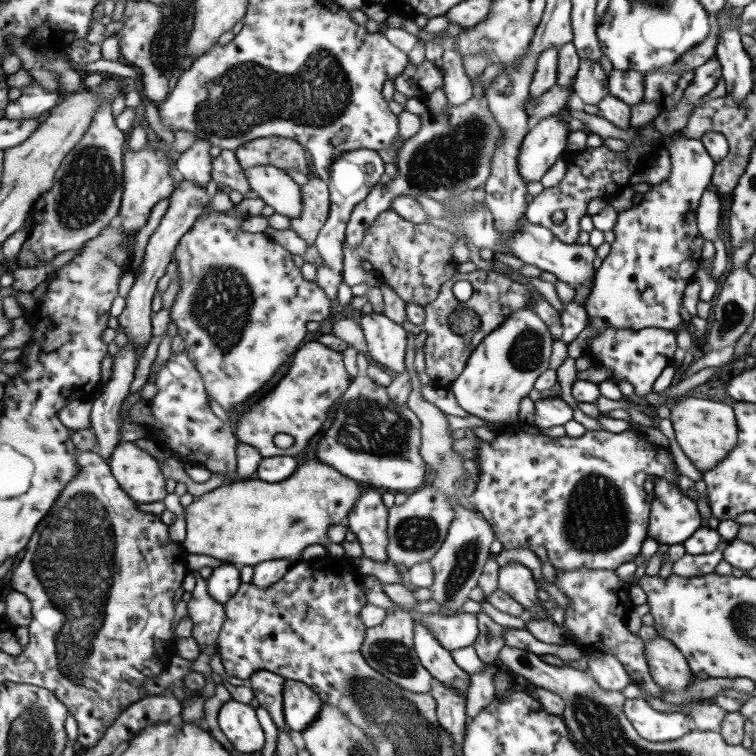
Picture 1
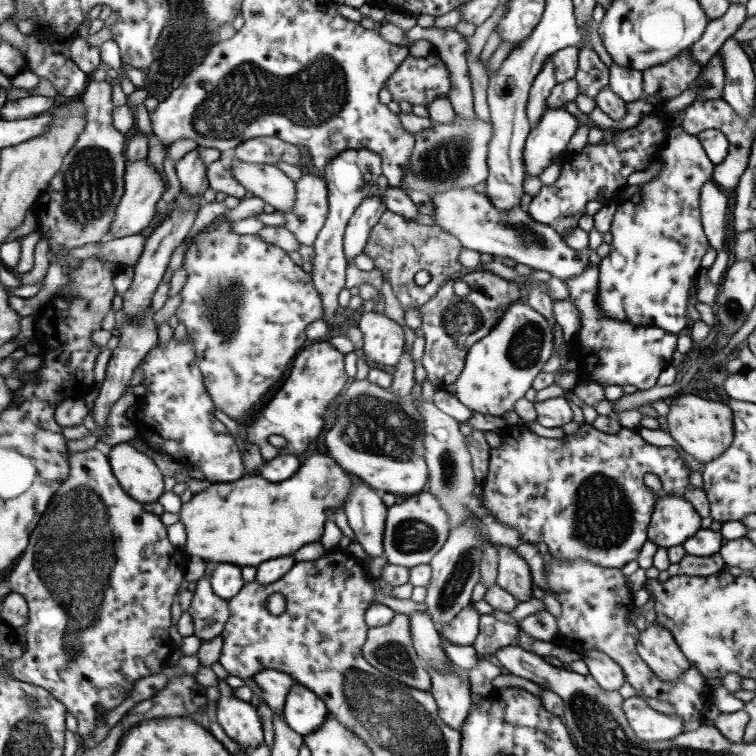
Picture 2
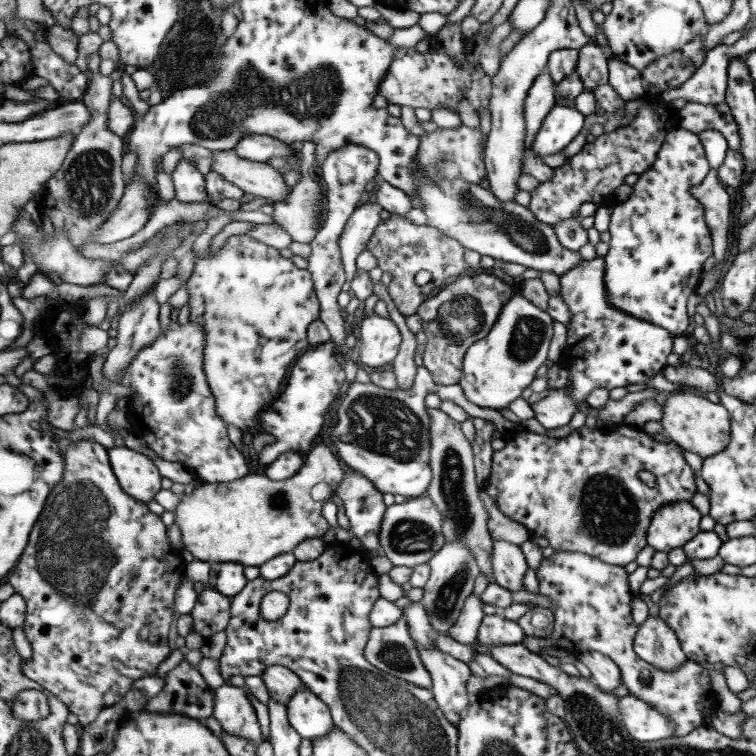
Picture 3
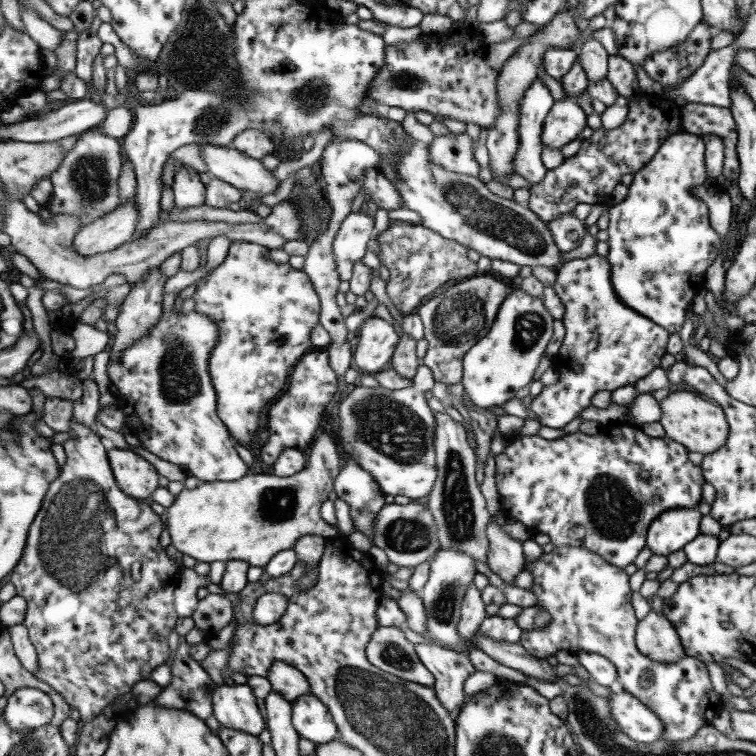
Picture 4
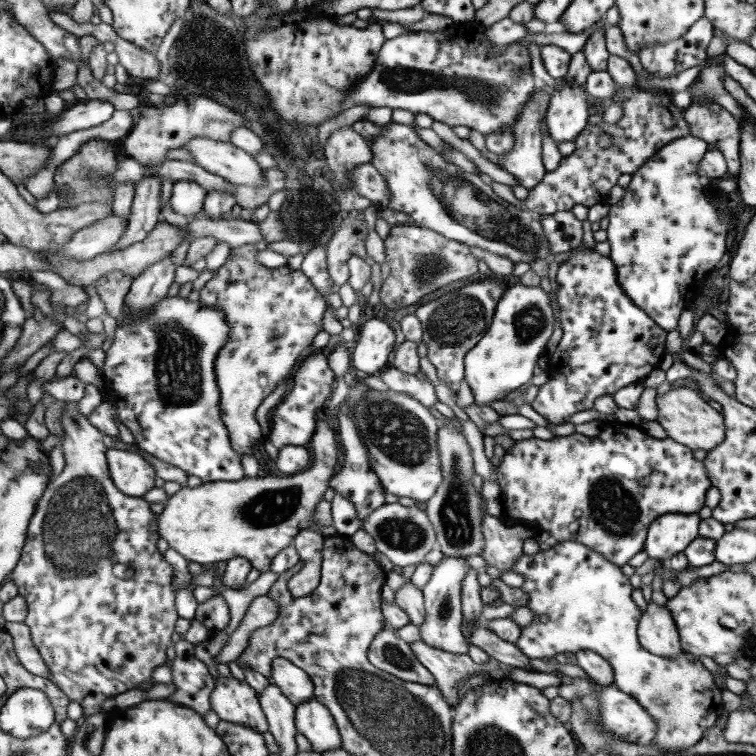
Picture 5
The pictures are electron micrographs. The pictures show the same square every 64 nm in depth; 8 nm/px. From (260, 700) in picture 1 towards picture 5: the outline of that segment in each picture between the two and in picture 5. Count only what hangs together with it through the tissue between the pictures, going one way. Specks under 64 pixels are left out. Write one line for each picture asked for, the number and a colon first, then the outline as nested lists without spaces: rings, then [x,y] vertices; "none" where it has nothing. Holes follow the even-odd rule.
2: [[[269,668],[269,670],[261,672],[259,676],[255,676],[255,682],[261,688],[263,700],[273,710],[273,714],[283,714],[283,706],[287,704],[287,696],[289,696],[291,688],[297,684],[297,680],[287,672],[279,672],[275,668]]]
3: [[[271,666],[265,670],[265,674],[261,676],[261,680],[265,682],[267,690],[269,690],[269,698],[275,698],[277,702],[289,704],[289,700],[305,686],[305,682],[301,680],[301,676],[297,676],[295,672],[291,672],[287,666]]]
4: [[[283,660],[275,662],[267,680],[271,682],[271,690],[277,690],[289,702],[295,702],[299,696],[311,694],[309,678],[297,666],[291,666]]]
5: [[[285,658],[275,660],[269,682],[283,688],[283,694],[289,700],[293,700],[297,706],[307,700],[313,700],[317,696],[313,678],[303,668],[299,668],[297,664],[293,664],[291,660],[285,660]]]

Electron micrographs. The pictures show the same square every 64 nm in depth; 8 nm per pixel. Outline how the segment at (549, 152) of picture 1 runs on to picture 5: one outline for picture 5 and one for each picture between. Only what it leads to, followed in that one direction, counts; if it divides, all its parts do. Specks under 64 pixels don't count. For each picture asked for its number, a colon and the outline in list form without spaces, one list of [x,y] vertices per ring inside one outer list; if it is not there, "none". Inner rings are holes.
2: [[[547,110],[535,128],[531,128],[527,140],[525,140],[525,150],[523,150],[523,166],[525,166],[525,176],[539,176],[545,168],[549,168],[553,164],[553,158],[557,158],[569,144],[573,132],[581,126],[581,122],[577,122],[571,114],[567,114],[565,110]]]
3: [[[553,106],[541,122],[539,132],[533,136],[531,150],[543,160],[549,154],[561,152],[579,132],[583,126],[583,118],[575,106]]]
4: [[[565,96],[563,100],[555,100],[551,110],[545,116],[541,130],[541,144],[549,148],[563,148],[577,136],[587,132],[583,106],[577,106],[577,98]]]
5: [[[565,76],[561,80],[555,80],[555,92],[549,96],[549,106],[547,106],[547,114],[545,114],[547,134],[551,136],[551,140],[555,144],[573,142],[587,128],[587,118],[589,118],[589,104],[587,104],[585,88],[577,88],[575,84],[567,86]]]

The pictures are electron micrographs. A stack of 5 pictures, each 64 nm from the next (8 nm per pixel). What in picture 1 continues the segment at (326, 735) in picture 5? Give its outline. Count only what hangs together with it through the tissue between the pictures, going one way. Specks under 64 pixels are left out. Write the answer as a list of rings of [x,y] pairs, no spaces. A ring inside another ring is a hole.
[[[287,680],[285,684],[285,716],[291,730],[305,732],[323,712],[323,698],[305,682]]]

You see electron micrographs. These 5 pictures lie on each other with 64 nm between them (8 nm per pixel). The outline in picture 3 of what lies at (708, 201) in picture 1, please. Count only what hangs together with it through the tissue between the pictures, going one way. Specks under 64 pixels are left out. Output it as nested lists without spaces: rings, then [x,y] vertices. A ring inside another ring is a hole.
[[[713,168],[709,170],[703,182],[693,188],[693,196],[703,206],[705,224],[713,244],[713,258],[715,258],[715,264],[719,264],[725,254],[731,204],[729,204],[729,194],[725,192],[725,184],[717,182],[717,170]]]

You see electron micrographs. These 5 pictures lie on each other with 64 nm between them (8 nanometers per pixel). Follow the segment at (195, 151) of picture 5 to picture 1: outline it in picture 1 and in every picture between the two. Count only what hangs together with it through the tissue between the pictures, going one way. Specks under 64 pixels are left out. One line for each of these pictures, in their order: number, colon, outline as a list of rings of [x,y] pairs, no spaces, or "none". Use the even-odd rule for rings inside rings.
1: [[[259,166],[243,172],[251,182],[251,190],[257,192],[277,214],[283,214],[289,220],[303,216],[303,192],[289,174],[275,166]]]
2: [[[233,162],[233,176],[245,184],[245,188],[255,196],[263,198],[277,212],[289,212],[297,206],[297,184],[277,166],[271,164],[249,164]]]
3: [[[213,150],[213,170],[225,180],[235,182],[247,194],[255,194],[255,198],[269,198],[273,204],[289,200],[293,192],[277,168],[245,160],[235,150]]]
4: [[[199,144],[203,152],[203,162],[207,164],[207,172],[213,178],[233,184],[243,192],[257,192],[261,196],[273,194],[279,190],[279,180],[271,170],[263,166],[261,160],[243,154],[235,146],[215,146],[215,144]]]

